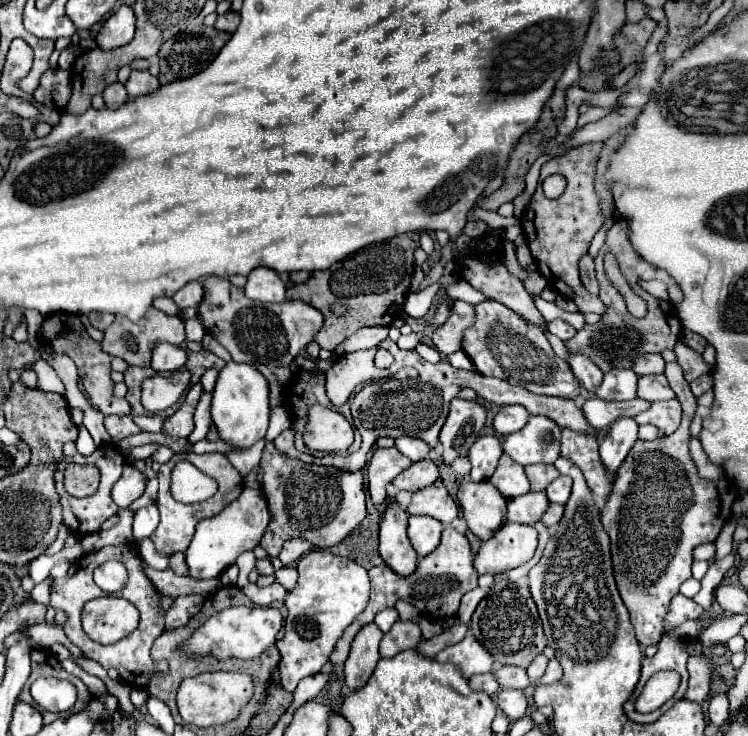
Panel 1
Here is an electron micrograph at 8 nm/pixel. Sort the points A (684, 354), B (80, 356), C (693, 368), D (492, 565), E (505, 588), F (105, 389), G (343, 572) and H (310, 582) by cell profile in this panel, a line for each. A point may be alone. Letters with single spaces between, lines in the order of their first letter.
A C
B F
D
E
G H

